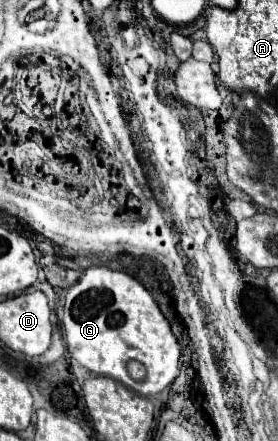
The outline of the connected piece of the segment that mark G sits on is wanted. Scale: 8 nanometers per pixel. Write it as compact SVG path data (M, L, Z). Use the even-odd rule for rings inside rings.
M88 268L66 292L62 332L70 356L84 368L98 376L110 376L142 396L160 394L180 374L180 346L168 320L152 294L136 278L124 272ZM128 360L138 360L146 366L148 376L144 382L134 382L128 376Z

